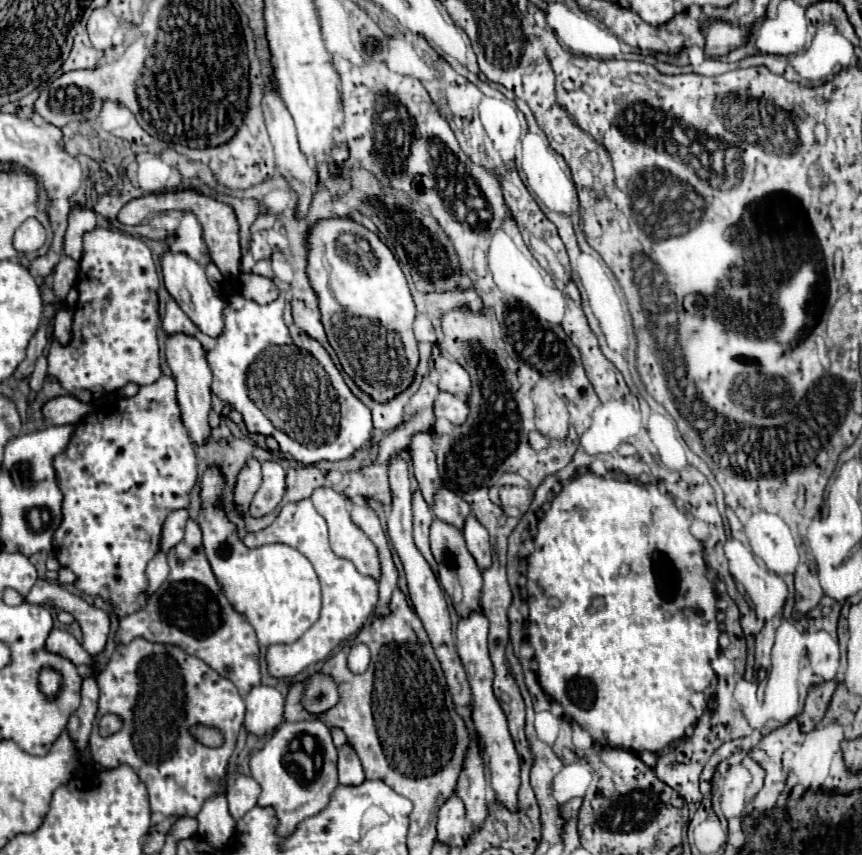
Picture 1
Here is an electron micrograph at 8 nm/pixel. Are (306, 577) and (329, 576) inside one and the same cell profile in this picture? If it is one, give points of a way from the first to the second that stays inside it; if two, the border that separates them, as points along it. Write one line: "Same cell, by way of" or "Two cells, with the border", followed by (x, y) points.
Two cells, with the border (242, 539), (242, 542), (251, 549), (275, 543), (295, 548), (312, 563), (321, 584), (322, 609), (318, 621), (294, 643), (274, 644), (269, 648)

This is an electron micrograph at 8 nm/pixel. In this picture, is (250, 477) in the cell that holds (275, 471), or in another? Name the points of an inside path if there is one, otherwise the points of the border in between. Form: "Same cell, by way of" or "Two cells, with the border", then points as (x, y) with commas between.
Two cells, with the border (248, 514), (250, 504), (252, 503), (252, 500), (254, 499), (254, 496), (256, 495), (256, 492), (258, 491), (260, 484), (262, 483), (261, 463)

